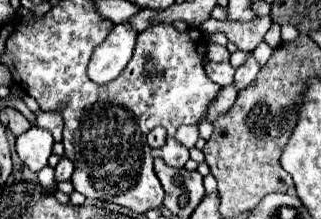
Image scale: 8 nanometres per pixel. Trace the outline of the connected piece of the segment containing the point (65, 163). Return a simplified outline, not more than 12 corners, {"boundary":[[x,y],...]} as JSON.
{"boundary":[[68,157],[56,165],[56,181],[68,181],[74,165]]}

